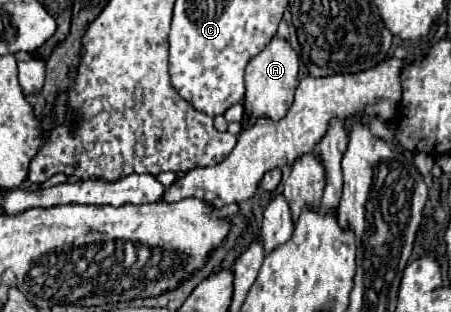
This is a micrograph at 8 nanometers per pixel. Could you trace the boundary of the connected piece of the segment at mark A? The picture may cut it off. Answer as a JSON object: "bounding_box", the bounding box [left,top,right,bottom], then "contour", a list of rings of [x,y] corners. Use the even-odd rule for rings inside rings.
{"bounding_box":[243,37,299,121],"contour":[[[275,37],[259,55],[255,55],[249,61],[245,69],[245,89],[247,89],[243,99],[245,113],[255,119],[263,119],[263,117],[271,121],[283,119],[293,101],[293,93],[297,87],[297,71],[299,71],[297,53],[291,49],[291,45],[285,39]]]}

